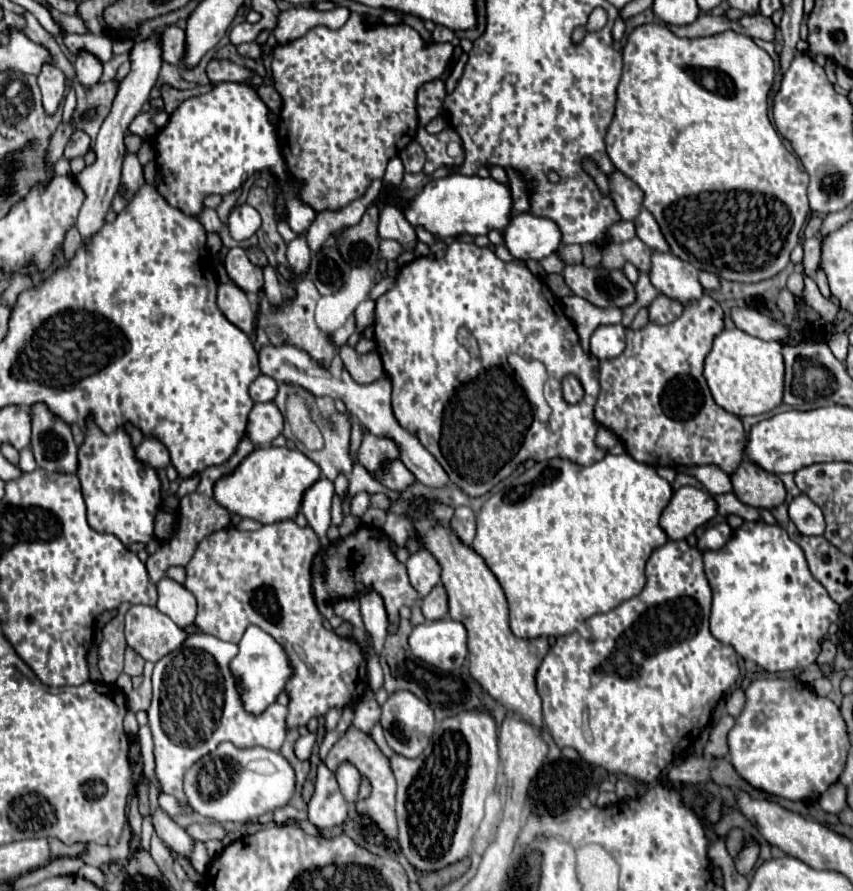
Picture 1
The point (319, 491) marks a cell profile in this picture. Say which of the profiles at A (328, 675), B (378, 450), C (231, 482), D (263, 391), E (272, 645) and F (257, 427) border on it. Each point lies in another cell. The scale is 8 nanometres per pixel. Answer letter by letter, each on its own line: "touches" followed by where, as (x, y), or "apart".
A: touches (315, 535)
B: apart
C: touches (306, 492)
D: apart
E: apart
F: apart

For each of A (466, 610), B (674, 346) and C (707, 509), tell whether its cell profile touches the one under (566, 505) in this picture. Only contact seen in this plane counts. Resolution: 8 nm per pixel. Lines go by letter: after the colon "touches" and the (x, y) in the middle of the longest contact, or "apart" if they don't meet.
A: touches (506, 599)
B: touches (641, 461)
C: touches (660, 516)

